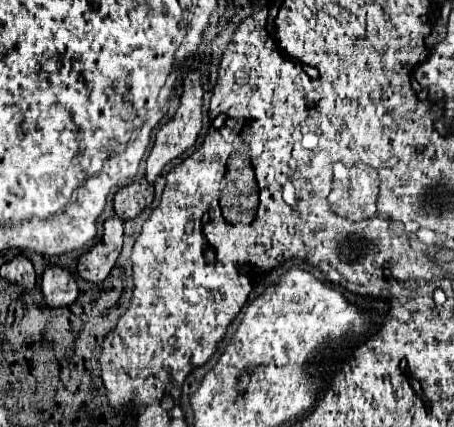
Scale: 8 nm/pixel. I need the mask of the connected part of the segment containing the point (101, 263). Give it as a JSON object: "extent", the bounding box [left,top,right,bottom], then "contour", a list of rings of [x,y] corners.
{"extent":[77,216,123,284],"contour":[[[113,216],[105,220],[101,240],[79,258],[77,268],[79,276],[93,284],[103,282],[109,276],[111,268],[115,266],[115,260],[121,252],[121,242],[123,242],[123,220],[119,216]]]}

